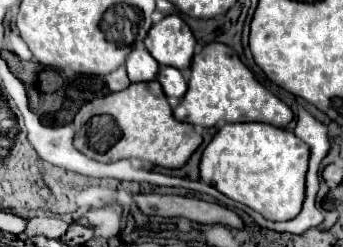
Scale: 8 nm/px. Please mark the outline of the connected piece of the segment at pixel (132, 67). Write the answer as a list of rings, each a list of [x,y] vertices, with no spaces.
[[[135,48],[125,60],[125,68],[131,82],[155,80],[159,72],[159,64],[155,62],[155,58],[151,58],[151,54],[145,48]]]

